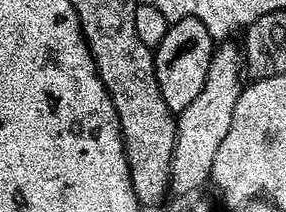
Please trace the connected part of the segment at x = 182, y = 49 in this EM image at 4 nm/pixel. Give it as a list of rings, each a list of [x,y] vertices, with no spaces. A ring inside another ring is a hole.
[[[181,18],[170,23],[168,32],[164,32],[164,40],[153,47],[154,71],[156,84],[160,84],[160,96],[164,96],[164,104],[175,112],[181,112],[196,100],[200,88],[204,88],[204,79],[208,76],[208,64],[212,64],[216,40],[195,18]]]

